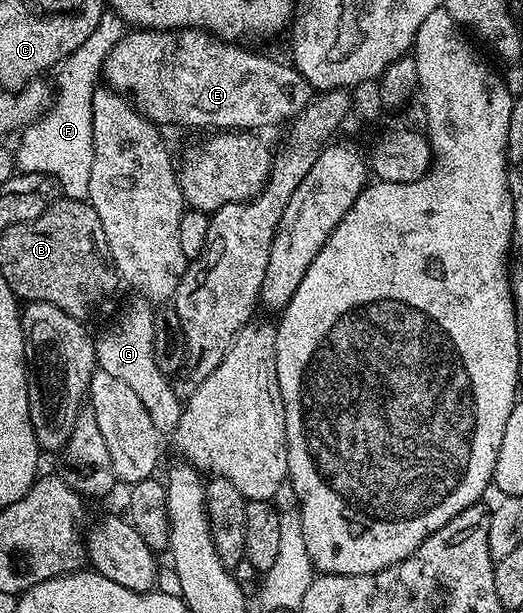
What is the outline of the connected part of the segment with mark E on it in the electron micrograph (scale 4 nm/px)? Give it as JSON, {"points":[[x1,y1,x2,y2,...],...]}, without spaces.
{"points":[[140,29,128,32,109,51,103,60,101,70,102,80,117,93,126,95,133,102,139,112,144,113,150,121,154,121,160,127,166,125,212,125,210,128,215,131,263,131,266,125,275,125,278,121,286,122,288,118,299,112,313,96,313,87,306,81,294,64,286,63,282,65,279,61,274,61,271,57,266,57,263,53,250,53,247,49,242,49,239,45,227,45,226,40,212,35,206,29]]}

